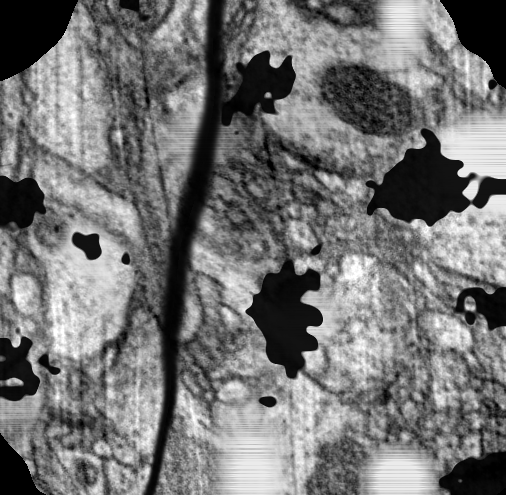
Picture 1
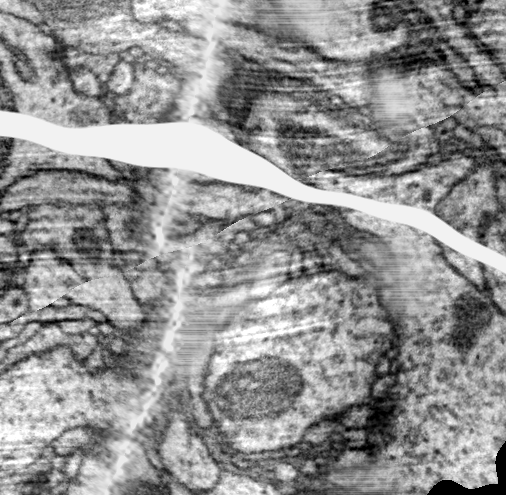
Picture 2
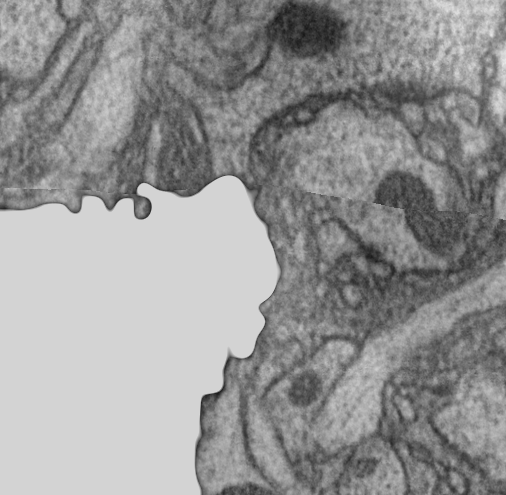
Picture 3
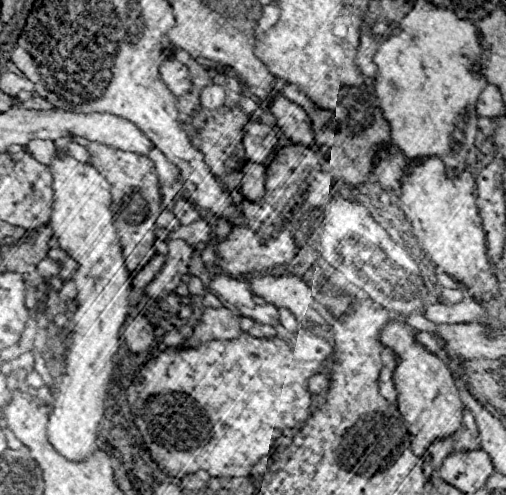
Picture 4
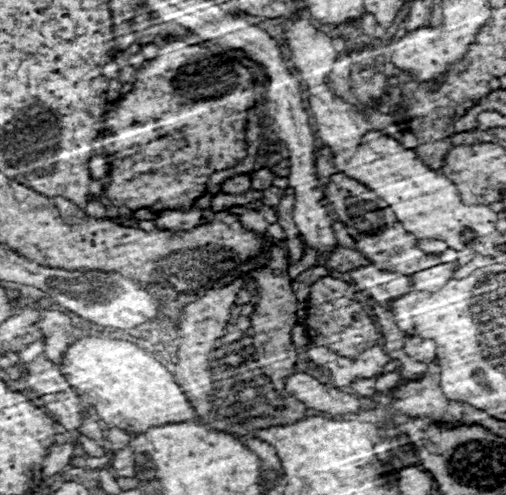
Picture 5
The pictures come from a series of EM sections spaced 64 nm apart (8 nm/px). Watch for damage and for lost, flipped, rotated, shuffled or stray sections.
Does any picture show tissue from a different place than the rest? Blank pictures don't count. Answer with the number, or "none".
none

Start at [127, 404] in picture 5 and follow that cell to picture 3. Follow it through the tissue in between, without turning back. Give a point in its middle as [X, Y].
[101, 118]

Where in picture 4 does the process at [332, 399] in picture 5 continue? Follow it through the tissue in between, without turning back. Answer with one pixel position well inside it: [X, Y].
[293, 120]

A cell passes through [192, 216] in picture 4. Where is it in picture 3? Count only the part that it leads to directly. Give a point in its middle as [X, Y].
[282, 331]

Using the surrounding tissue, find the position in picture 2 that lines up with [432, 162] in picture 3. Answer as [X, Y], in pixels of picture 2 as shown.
[305, 426]

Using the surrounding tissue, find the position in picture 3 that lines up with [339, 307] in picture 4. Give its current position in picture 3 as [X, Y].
[232, 149]

